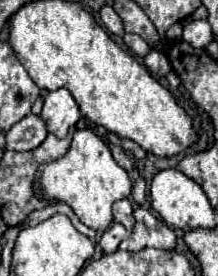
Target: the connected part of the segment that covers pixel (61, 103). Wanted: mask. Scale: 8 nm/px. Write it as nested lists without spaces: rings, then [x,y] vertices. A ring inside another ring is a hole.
[[[59,88],[45,96],[41,118],[51,134],[55,134],[57,138],[63,138],[67,130],[79,122],[81,112],[71,92],[67,88]]]

